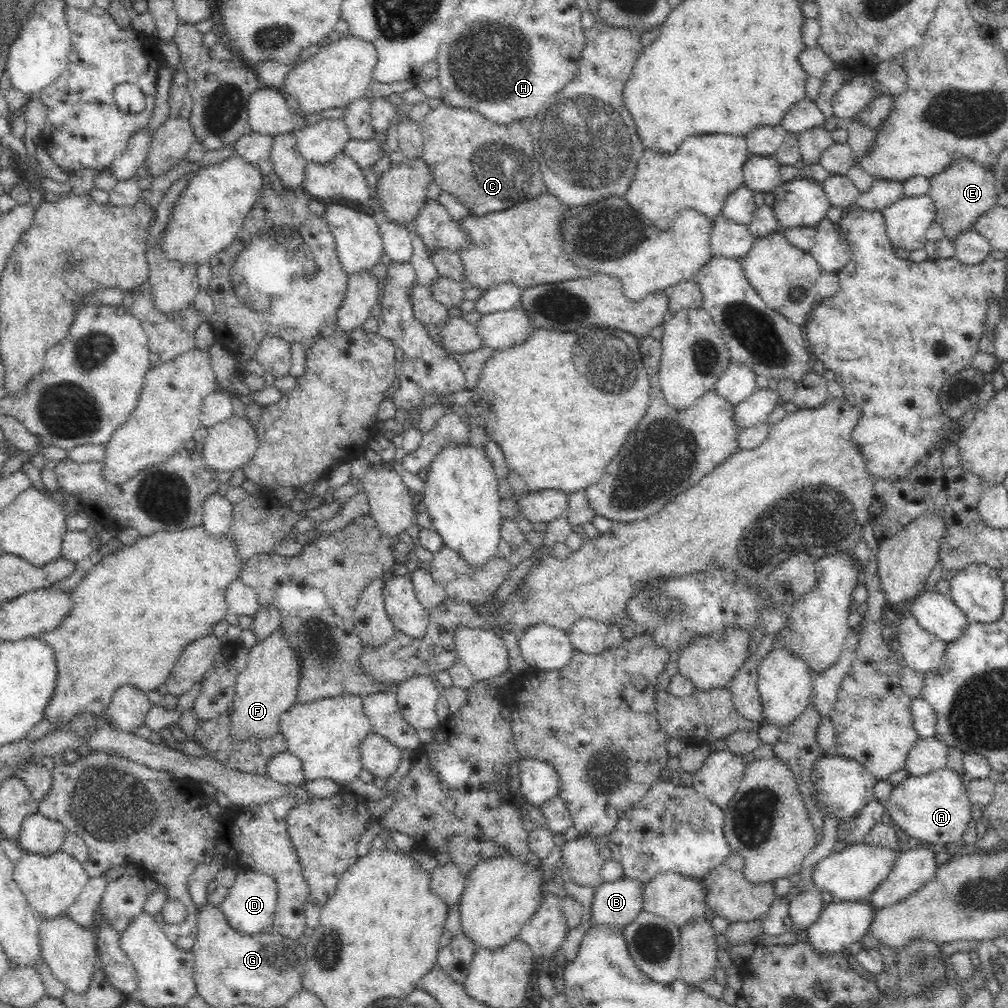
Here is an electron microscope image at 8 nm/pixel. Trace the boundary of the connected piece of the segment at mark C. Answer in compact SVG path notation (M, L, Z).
M440 102L421 122L424 142L420 157L432 167L432 178L440 189L458 197L458 200L470 209L470 214L479 216L504 211L545 191L540 165L533 151L531 134L524 128L524 124L526 123L495 124L474 110L450 107Z

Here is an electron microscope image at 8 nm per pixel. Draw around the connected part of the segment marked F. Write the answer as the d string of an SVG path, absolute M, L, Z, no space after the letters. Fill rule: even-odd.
M282 629L270 633L249 648L248 664L236 678L234 700L228 711L231 734L235 740L266 740L280 732L278 722L282 712L298 703L300 672L300 655L284 637Z

